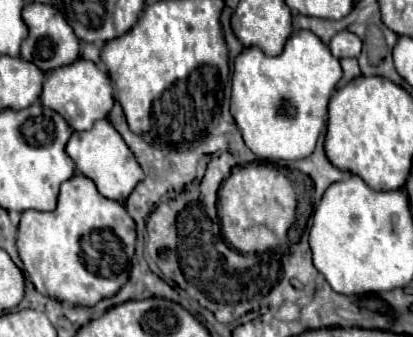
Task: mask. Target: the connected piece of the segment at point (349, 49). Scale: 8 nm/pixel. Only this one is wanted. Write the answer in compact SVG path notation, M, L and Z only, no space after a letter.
M342 30L338 32L332 40L330 40L330 52L336 56L336 58L346 58L346 56L354 56L358 58L360 56L360 50L362 50L362 40L348 32L348 30Z

